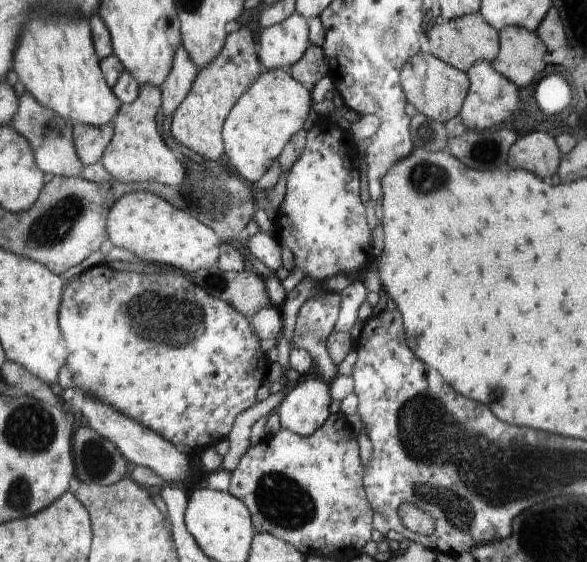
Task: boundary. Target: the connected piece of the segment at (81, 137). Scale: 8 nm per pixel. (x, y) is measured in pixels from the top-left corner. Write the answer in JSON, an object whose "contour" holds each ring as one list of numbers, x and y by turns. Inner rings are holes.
{"contour":[[114,120,102,127,73,123,77,153,85,166,101,161,105,149,112,143,113,125]]}

